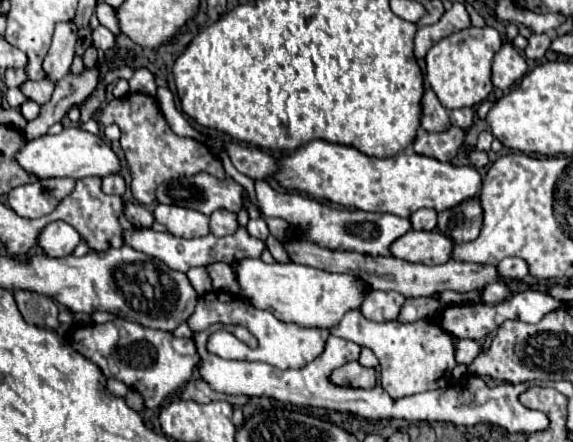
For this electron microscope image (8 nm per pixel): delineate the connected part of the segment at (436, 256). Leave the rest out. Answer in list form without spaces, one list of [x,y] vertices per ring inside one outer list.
[[[411,231],[391,245],[391,253],[411,263],[443,265],[451,259],[453,247],[455,243],[439,231]]]

